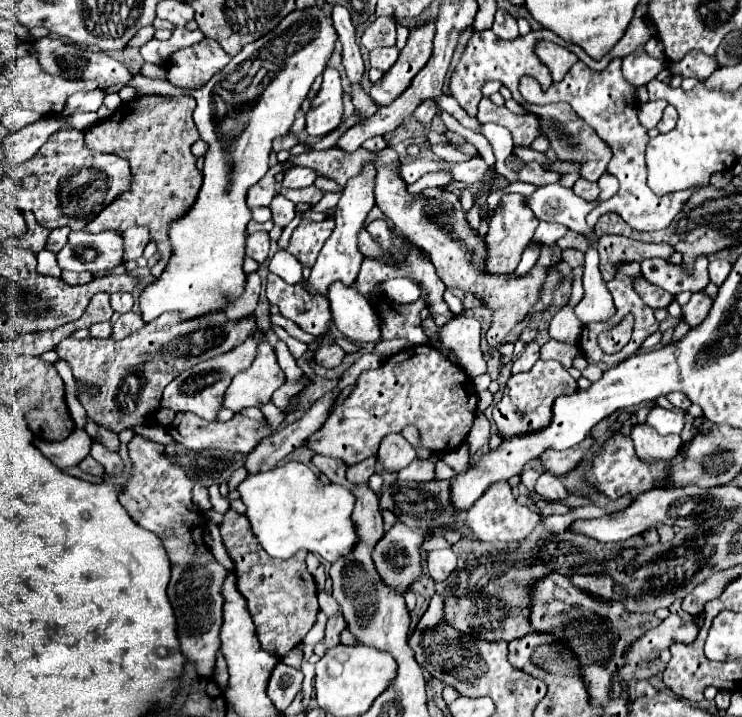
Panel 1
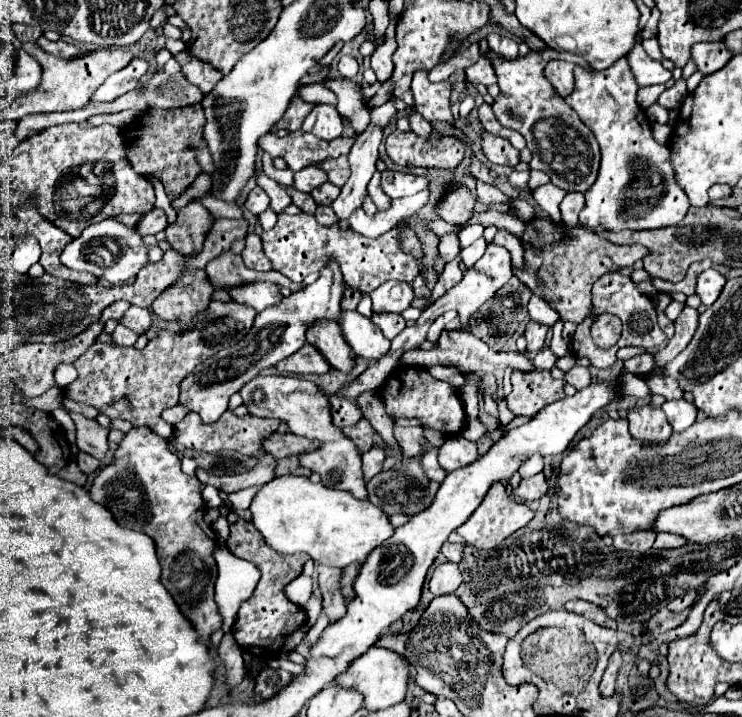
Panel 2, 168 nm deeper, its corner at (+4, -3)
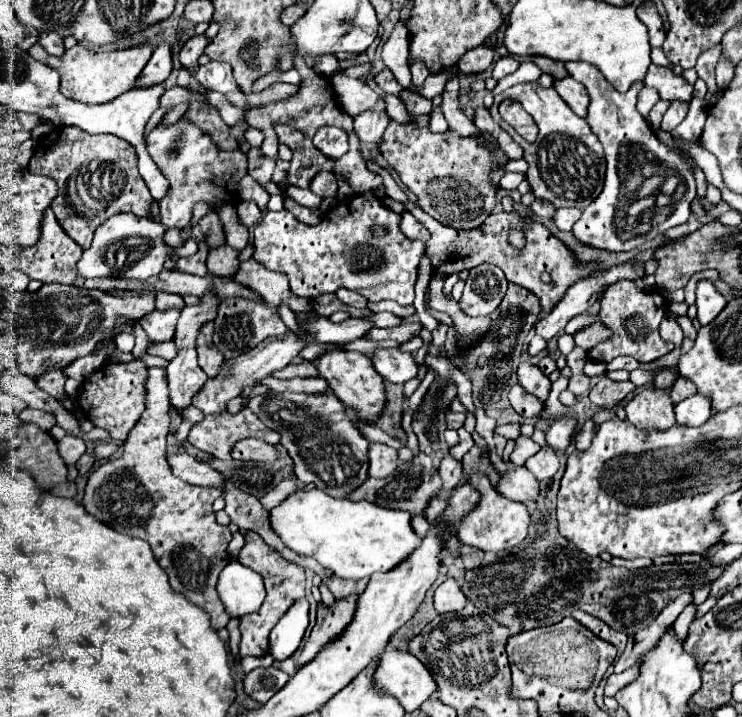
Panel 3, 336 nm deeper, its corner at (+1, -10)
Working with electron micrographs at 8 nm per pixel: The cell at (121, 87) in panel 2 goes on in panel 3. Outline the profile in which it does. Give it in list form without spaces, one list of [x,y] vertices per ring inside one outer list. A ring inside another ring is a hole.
[[[161,41],[153,53],[153,57],[149,59],[147,67],[143,69],[143,75],[139,77],[139,83],[135,83],[135,87],[151,87],[157,83],[163,83],[169,73],[173,71],[173,59],[171,59],[171,43],[169,41]]]

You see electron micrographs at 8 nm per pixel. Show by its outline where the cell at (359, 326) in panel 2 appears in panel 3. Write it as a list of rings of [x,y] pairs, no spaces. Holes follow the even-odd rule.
[[[377,349],[373,357],[375,371],[389,383],[407,383],[417,377],[417,363],[411,353],[399,349]]]

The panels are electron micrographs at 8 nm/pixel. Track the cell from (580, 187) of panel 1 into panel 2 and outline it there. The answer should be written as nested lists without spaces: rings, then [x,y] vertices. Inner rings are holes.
[[[568,192],[560,204],[562,220],[568,228],[578,228],[578,214],[584,208],[584,194],[582,192]]]

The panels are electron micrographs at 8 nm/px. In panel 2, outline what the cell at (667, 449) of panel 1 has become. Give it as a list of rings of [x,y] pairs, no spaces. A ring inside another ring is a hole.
[[[650,404],[642,408],[632,408],[628,412],[628,422],[630,422],[630,434],[638,442],[644,444],[666,444],[672,436],[672,428],[662,414],[660,408],[652,408]]]

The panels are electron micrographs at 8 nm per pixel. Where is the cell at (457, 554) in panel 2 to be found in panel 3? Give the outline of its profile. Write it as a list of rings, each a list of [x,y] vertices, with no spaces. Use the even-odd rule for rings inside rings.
[[[461,545],[461,561],[463,561],[465,569],[475,569],[483,561],[483,551],[467,547],[467,545]]]

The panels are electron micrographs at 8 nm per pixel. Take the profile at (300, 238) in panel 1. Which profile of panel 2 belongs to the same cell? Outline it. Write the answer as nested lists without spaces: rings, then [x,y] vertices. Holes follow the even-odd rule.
[[[280,214],[276,226],[270,232],[262,234],[262,244],[268,260],[272,262],[272,268],[298,284],[308,274],[318,272],[326,264],[328,256],[336,256],[340,260],[340,270],[344,272],[346,284],[350,288],[360,288],[364,294],[370,294],[374,288],[388,280],[412,282],[420,272],[416,260],[398,248],[396,230],[390,230],[378,238],[366,238],[352,230],[344,232],[338,228],[338,224],[320,226],[312,214]]]

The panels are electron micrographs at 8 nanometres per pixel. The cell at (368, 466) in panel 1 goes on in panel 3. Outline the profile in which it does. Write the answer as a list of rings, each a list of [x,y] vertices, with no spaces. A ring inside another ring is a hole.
[[[371,443],[369,445],[369,475],[371,477],[387,477],[391,471],[395,471],[399,465],[397,451],[381,445],[381,443]]]

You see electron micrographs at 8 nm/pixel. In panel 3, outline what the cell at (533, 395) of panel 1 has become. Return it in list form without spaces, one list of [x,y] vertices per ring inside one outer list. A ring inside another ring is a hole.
[[[521,385],[511,387],[509,401],[511,401],[511,407],[525,419],[533,419],[543,411],[543,403],[535,395],[527,393]]]

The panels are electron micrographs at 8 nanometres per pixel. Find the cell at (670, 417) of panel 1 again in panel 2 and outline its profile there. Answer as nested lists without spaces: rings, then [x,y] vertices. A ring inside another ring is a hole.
[[[684,398],[682,400],[670,400],[662,404],[662,412],[666,414],[670,426],[674,432],[682,432],[686,430],[690,424],[694,424],[696,420],[696,406],[688,404]]]

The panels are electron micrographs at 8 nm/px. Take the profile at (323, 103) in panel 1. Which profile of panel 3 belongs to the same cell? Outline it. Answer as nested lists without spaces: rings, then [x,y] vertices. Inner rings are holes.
[[[321,127],[313,137],[313,145],[329,159],[339,159],[349,151],[347,133],[339,127]]]

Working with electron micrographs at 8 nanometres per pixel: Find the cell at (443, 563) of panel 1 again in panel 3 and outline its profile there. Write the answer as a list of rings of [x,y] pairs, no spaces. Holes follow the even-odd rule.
[[[447,579],[435,589],[435,609],[443,613],[457,613],[465,607],[467,599],[455,579]]]

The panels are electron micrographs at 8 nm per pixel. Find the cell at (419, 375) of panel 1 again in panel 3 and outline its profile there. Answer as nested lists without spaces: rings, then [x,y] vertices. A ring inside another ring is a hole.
[[[241,439],[235,443],[231,457],[241,461],[271,461],[275,459],[275,447],[259,439]]]

